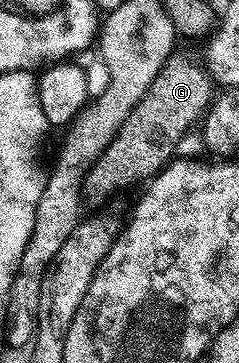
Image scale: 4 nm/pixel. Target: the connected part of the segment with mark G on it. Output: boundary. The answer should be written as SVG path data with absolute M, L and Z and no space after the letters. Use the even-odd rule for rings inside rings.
M173 54L159 70L155 82L143 94L143 98L131 110L115 138L103 150L103 154L89 167L81 181L81 195L84 203L99 204L120 188L131 184L148 182L174 159L177 143L189 132L193 123L204 117L214 99L214 81L204 67L185 56ZM197 120L197 121L196 121Z

